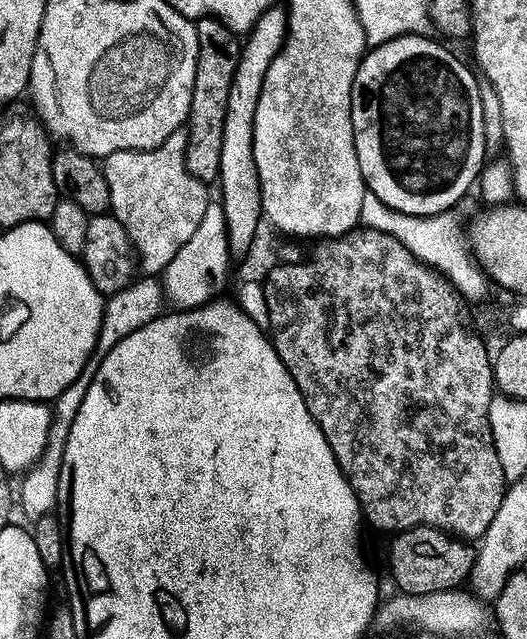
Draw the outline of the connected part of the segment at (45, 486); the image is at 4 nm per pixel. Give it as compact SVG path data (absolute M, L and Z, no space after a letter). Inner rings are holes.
M87 359L78 379L70 383L70 386L63 389L52 405L52 421L48 428L47 445L43 449L43 455L27 470L22 477L22 487L18 489L18 503L22 505L25 515L30 521L47 516L56 505L58 493L58 479L61 475L62 455L65 454L66 439L69 437L70 427L73 425L74 415L77 414L78 407L81 406L82 398L86 395L86 390L93 382L94 375L97 374L99 365L96 361Z

